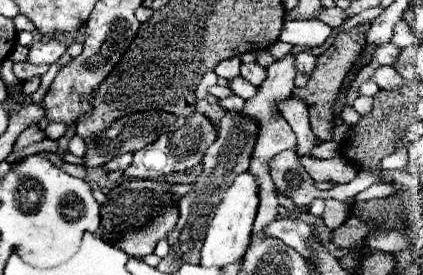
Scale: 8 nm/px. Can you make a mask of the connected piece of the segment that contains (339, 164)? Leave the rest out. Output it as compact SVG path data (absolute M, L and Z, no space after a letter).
M336 155L328 161L324 159L314 159L314 157L300 157L302 167L310 173L314 181L332 181L332 183L350 183L356 177L356 169L346 163L344 157Z

